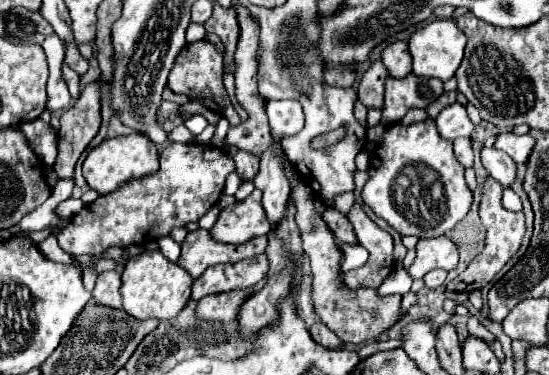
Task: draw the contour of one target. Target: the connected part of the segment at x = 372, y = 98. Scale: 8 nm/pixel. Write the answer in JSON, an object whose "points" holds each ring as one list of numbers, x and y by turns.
{"points":[[375,62,365,76,361,78,359,84,359,100,367,106,367,108,379,108,383,110,385,81,389,76,387,68,383,66,383,62]]}

